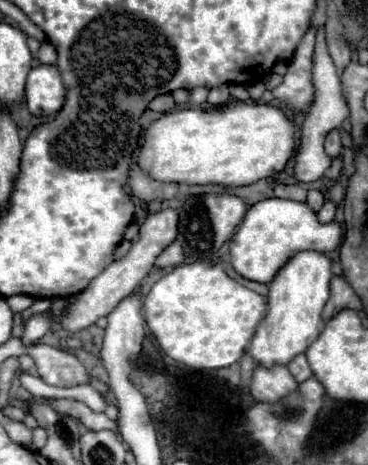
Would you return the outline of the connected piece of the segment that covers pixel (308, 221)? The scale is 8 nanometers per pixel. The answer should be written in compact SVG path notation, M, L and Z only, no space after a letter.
M265 199L249 207L245 219L233 233L229 243L229 261L241 277L257 283L269 283L273 273L285 265L285 257L289 257L293 249L325 249L325 253L329 253L341 243L341 233L343 229L337 223L319 223L315 211L307 203Z

